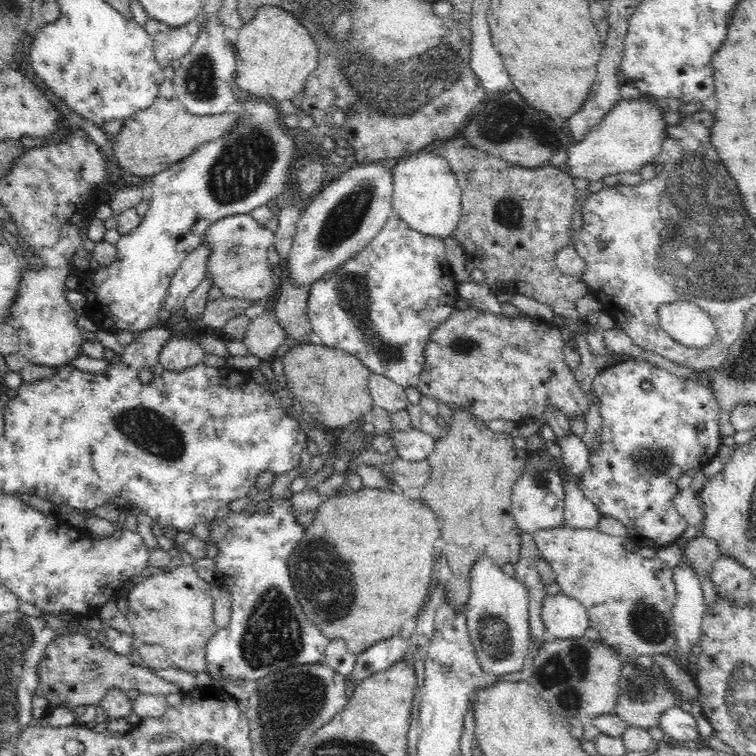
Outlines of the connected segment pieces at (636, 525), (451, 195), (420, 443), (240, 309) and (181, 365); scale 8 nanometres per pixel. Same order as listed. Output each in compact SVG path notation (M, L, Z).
M626 359L606 367L594 377L592 388L599 398L602 417L601 446L591 453L589 467L576 481L577 486L603 517L622 522L628 536L640 547L657 550L674 544L688 527L688 522L672 503L679 490L678 479L689 471L696 472L706 466L717 456L721 444L720 405L716 397L700 381L678 377L640 359Z
M416 152L392 167L394 212L412 230L422 234L448 238L460 222L461 188L449 161L437 152Z
M414 427L405 431L391 429L389 437L392 439L397 456L409 461L426 460L436 444L433 436Z
M222 296L218 299L207 301L201 319L205 326L222 329L230 318L244 314L246 308L250 308L254 303L255 301L250 299Z
M177 338L170 339L164 344L158 361L168 370L182 372L185 368L202 363L204 356L206 356L206 352L200 346L198 338Z

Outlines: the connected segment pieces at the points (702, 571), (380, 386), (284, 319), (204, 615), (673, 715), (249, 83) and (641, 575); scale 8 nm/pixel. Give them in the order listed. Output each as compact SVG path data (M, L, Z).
M699 534L686 544L684 562L690 564L697 577L702 579L704 576L710 576L714 561L720 556L718 543L710 539L710 536Z
M371 373L369 376L369 391L373 398L373 405L381 406L388 413L406 409L409 401L404 390L403 386L397 385L382 374Z
M293 280L279 284L277 291L280 294L272 311L278 317L280 325L286 331L286 338L295 340L296 344L322 344L319 336L314 332L307 313L307 300L311 286L295 286Z
M180 563L163 568L163 572L158 571L151 576L144 577L140 583L130 585L126 595L129 602L127 618L134 630L133 636L139 644L162 645L166 650L167 657L172 662L172 666L178 670L186 670L192 674L204 672L207 667L206 645L219 630L214 623L214 599L210 595L214 588L214 585L204 581L198 575L192 565Z
M680 705L666 709L666 712L660 716L658 727L662 728L665 734L671 736L680 742L688 742L690 740L700 741L700 734L696 727L695 717Z
M266 5L258 8L254 18L235 33L233 40L238 59L234 84L239 93L245 96L254 94L258 98L274 98L277 101L293 100L295 97L301 97L304 84L314 70L317 70L319 49L310 32L290 12L279 7Z
M566 526L546 528L532 534L540 558L550 563L556 571L556 582L560 592L579 600L588 610L589 627L598 632L602 643L612 647L624 660L633 660L642 655L669 654L677 643L677 634L673 616L676 602L673 568L660 558L644 560L636 551L628 553L618 536L610 536L597 528L574 530Z

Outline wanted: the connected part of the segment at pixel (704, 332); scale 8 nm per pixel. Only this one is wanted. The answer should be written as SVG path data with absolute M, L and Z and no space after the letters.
M686 301L662 304L658 322L676 342L702 348L715 341L717 328L710 315L697 304Z

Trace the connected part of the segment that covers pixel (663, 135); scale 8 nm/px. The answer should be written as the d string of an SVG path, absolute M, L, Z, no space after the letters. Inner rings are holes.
M644 96L634 99L620 99L610 112L602 119L596 128L580 142L572 141L567 153L566 164L570 171L568 175L574 179L597 181L604 175L620 174L620 172L634 172L652 164L656 156L662 153L663 143L667 138L668 124L664 121L663 112L654 99Z

